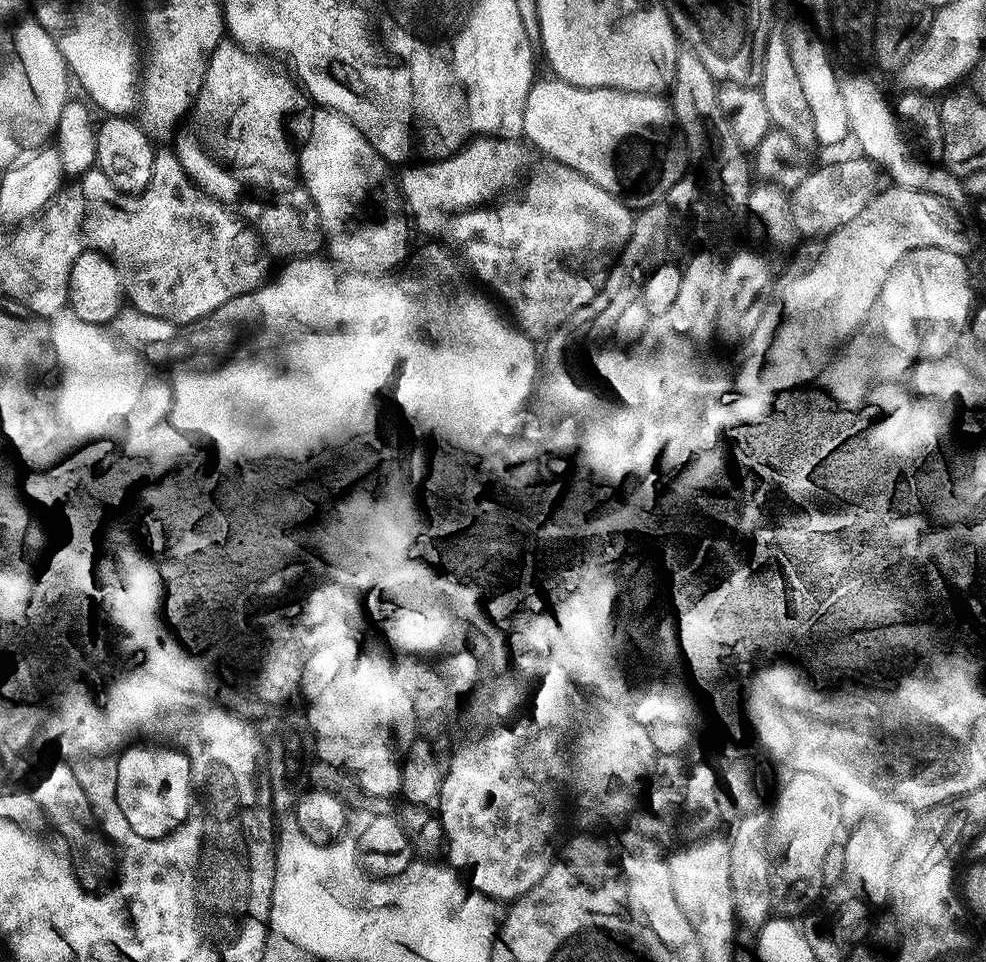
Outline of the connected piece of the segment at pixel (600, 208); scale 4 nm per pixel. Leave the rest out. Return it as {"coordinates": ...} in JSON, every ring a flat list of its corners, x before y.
{"coordinates":[[553,163,548,167,552,168,546,169,545,172,538,173,517,196,512,196,509,200,501,199,499,202,492,202,487,206,465,208,464,211,456,213,455,216,448,217,442,229,442,237,444,236,445,240,443,240,443,243,463,261,467,271,471,273,485,289,493,288,493,290,508,303,509,309,507,308,507,311,510,313,510,316,510,311,512,311,513,317,511,316,511,319,514,321,516,327,533,342,543,341,545,338,551,336,553,332,558,331,559,328,571,318,571,315,574,314,576,310,582,306,586,306,586,304,590,302,592,296,598,294,599,288,603,285,603,280,607,277,608,269,611,267,620,251,623,250,627,239,630,238,631,226,634,219,633,209,629,208,627,204,622,203,614,194,602,190,602,186,598,186,590,178,578,174,578,170,567,168,564,164,557,163]]}

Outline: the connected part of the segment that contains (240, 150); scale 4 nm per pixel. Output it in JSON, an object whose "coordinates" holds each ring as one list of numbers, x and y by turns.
{"coordinates":[[231,38,221,40,208,59,204,81,194,96,194,131,200,143,229,166,245,164,248,168,269,168,272,172,288,172,297,167,298,156,294,144,292,148,288,141,284,123,288,116,303,110,306,93,289,73,288,77,271,62]]}

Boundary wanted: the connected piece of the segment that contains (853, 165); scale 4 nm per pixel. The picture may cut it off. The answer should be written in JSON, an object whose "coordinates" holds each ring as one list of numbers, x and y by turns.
{"coordinates":[[865,156,846,158,818,169,816,167,804,176,802,182,789,193,789,208,795,233,806,240,823,240,847,222,852,222,866,208,879,191,880,175,877,165]]}

